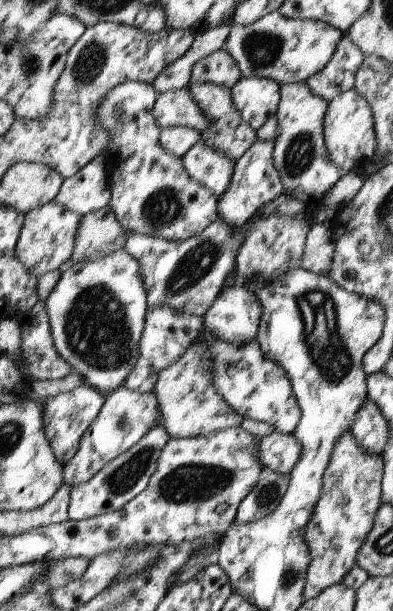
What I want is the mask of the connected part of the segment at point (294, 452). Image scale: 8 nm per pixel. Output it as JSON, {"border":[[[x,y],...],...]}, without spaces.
{"border":[[[274,431],[260,438],[257,456],[261,466],[288,476],[301,458],[301,444],[295,440],[293,433]]]}

